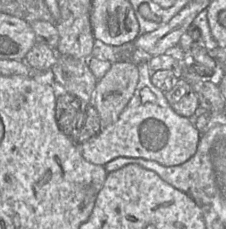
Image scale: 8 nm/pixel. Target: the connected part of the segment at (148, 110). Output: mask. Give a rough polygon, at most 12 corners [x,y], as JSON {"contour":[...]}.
{"contour":[[147,62],[118,120],[76,144],[84,159],[177,166],[201,133],[151,82]]}

